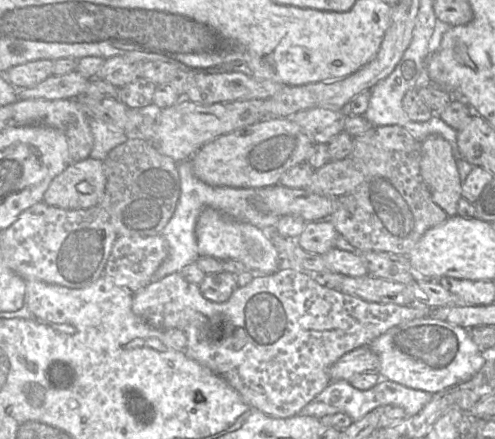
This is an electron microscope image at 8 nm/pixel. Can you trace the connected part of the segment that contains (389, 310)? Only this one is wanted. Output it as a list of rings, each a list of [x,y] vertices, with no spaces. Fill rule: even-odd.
[[[284,266],[271,275],[256,275],[246,286],[237,287],[231,297],[222,303],[212,302],[206,299],[202,295],[199,286],[186,281],[179,272],[168,275],[161,280],[150,282],[141,290],[133,293],[132,301],[133,313],[150,327],[158,330],[182,330],[187,337],[187,346],[184,353],[189,359],[196,361],[224,378],[241,395],[247,404],[273,418],[290,418],[298,415],[309,402],[332,382],[329,377],[329,369],[344,354],[363,346],[369,346],[374,339],[394,326],[413,319],[428,317],[430,310],[431,308],[429,306],[423,304],[396,305],[367,302],[340,291],[326,288],[316,282],[311,275]]]

